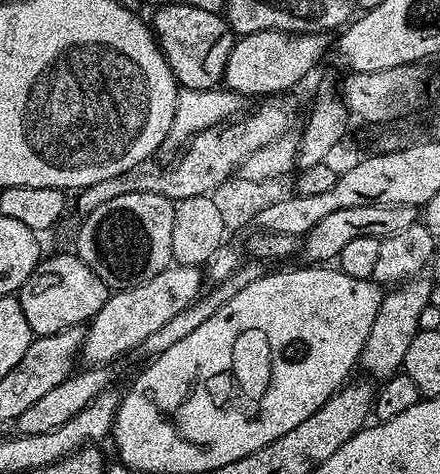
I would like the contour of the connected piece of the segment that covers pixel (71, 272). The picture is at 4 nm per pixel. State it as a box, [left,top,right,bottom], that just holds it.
[16,253,111,336]

